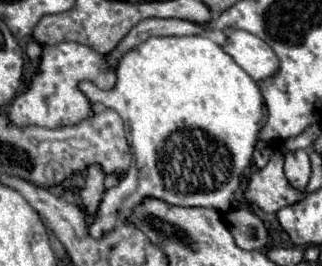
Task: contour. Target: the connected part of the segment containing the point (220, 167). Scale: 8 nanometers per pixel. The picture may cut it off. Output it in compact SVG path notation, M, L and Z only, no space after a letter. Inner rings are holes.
M204 35L150 37L120 59L116 77L118 81L112 91L102 91L90 81L80 81L78 89L92 103L102 103L122 117L132 161L138 167L138 181L122 181L104 193L98 217L90 225L90 235L98 239L106 231L112 231L118 221L126 219L148 197L180 207L230 209L232 195L240 185L242 171L252 161L254 145L267 115L256 81L220 45Z

